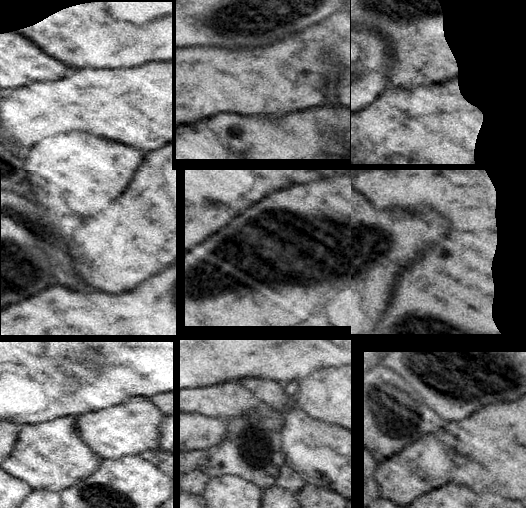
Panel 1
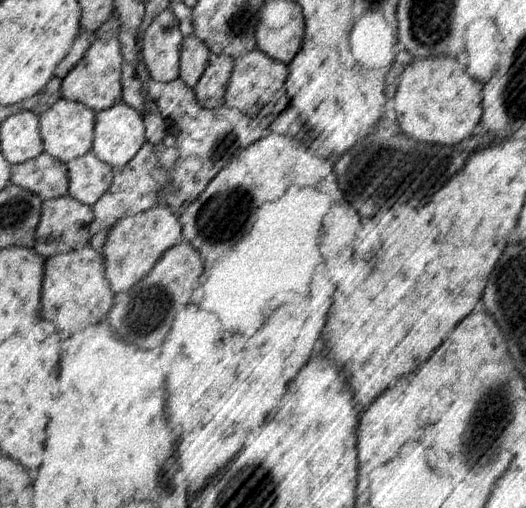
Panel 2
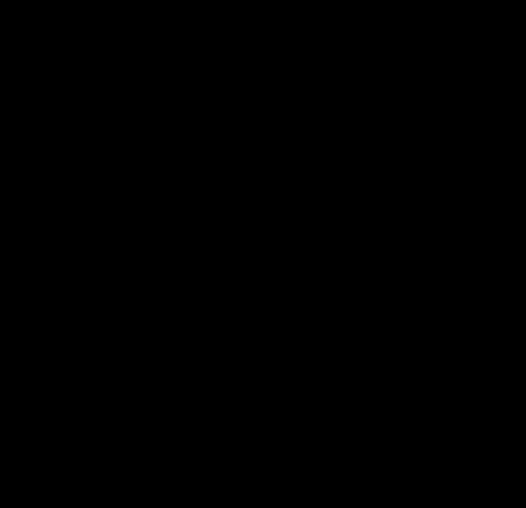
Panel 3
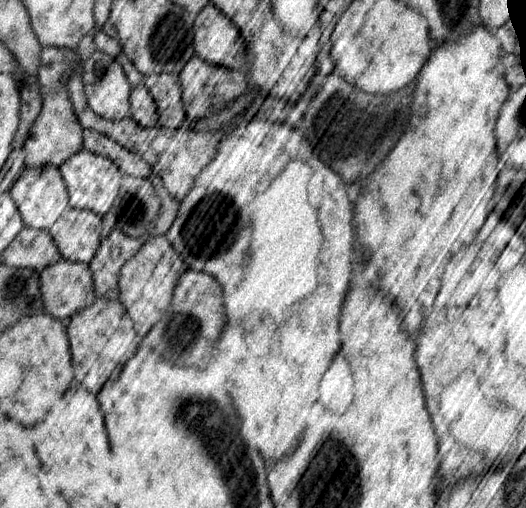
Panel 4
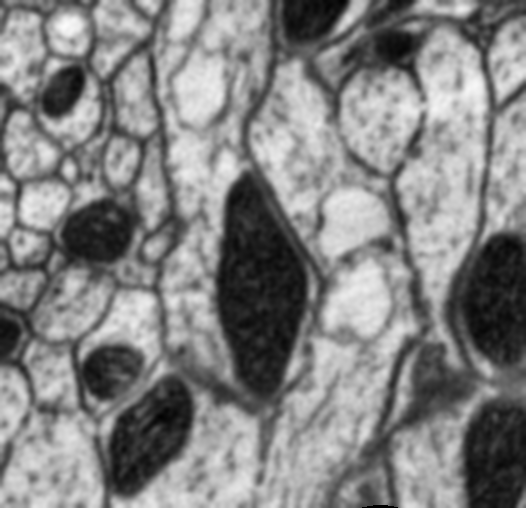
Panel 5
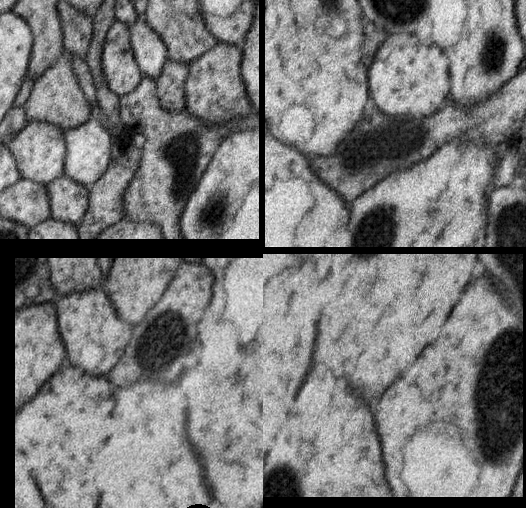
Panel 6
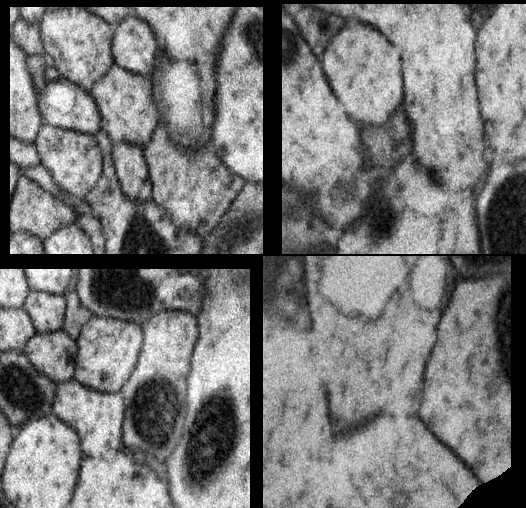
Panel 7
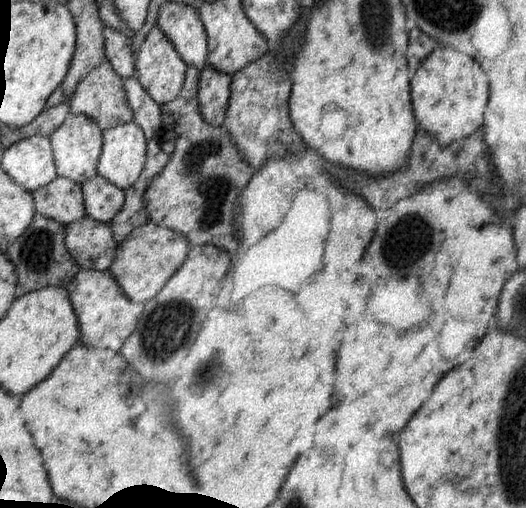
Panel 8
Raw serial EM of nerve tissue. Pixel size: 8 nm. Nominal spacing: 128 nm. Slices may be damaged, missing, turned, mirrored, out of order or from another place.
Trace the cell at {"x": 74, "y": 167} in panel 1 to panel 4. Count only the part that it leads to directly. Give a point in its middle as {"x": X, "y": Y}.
{"x": 380, "y": 44}

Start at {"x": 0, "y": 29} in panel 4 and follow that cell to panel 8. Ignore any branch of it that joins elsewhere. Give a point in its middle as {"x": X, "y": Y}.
{"x": 92, "y": 41}

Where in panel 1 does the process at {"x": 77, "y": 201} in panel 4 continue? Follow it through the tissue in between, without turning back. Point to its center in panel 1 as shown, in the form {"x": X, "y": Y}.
{"x": 232, "y": 499}

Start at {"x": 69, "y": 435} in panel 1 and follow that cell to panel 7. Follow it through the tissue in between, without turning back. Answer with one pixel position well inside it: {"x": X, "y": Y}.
{"x": 80, "y": 42}

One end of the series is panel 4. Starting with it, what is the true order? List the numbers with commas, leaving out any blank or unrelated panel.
4, 2, 6, 8, 7, 5, 1

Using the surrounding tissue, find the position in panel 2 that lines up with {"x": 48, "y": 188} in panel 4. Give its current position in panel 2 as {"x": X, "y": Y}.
{"x": 82, "y": 121}

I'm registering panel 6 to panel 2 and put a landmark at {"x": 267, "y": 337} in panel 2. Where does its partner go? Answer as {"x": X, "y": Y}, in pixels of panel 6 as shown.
{"x": 277, "y": 323}

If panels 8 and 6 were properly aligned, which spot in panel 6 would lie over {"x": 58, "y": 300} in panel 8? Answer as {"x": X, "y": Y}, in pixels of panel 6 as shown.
{"x": 41, "y": 329}

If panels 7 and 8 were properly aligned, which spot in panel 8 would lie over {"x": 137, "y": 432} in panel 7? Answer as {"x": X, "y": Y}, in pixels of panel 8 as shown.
{"x": 131, "y": 350}

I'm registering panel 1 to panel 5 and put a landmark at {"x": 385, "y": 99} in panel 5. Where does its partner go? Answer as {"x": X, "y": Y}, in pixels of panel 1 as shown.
{"x": 61, "y": 173}

